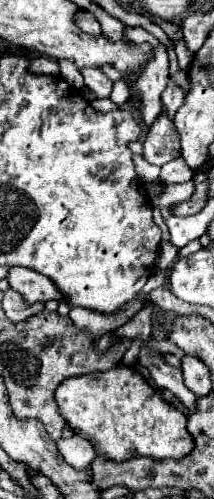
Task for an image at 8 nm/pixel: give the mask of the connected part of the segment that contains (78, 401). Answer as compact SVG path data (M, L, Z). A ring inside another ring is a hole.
M115 366L107 372L67 378L55 390L55 400L61 418L85 436L97 456L119 464L131 458L181 458L193 448L193 438L187 436L187 418L167 404L161 394L143 382L143 376L129 366Z

